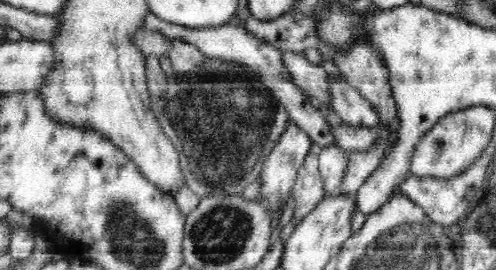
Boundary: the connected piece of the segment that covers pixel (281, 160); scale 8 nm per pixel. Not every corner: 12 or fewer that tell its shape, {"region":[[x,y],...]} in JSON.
{"region":[[291,121],[263,159],[261,198],[283,208],[311,137]]}

